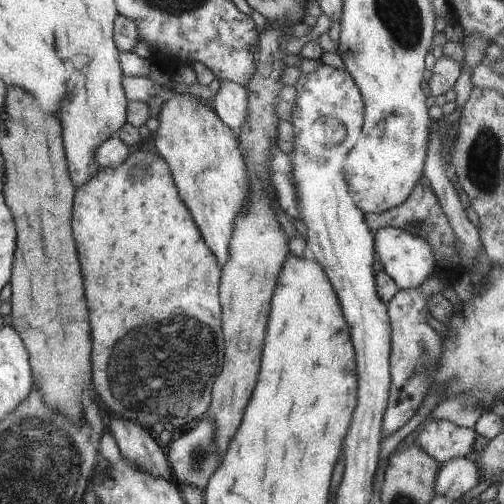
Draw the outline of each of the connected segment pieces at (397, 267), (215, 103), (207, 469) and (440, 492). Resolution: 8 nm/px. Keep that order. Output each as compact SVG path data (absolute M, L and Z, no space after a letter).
M396 227L380 228L374 233L374 252L383 264L383 271L396 283L399 289L413 289L420 286L428 277L439 273L436 256L426 240L412 236Z
M220 80L216 95L212 98L212 108L220 120L235 132L239 132L248 116L248 90L232 80Z
M202 418L200 424L176 432L168 447L168 464L175 483L204 492L208 478L218 466L212 446L212 422Z
M467 457L455 458L441 466L436 477L436 495L458 500L480 484L480 472L474 461Z

